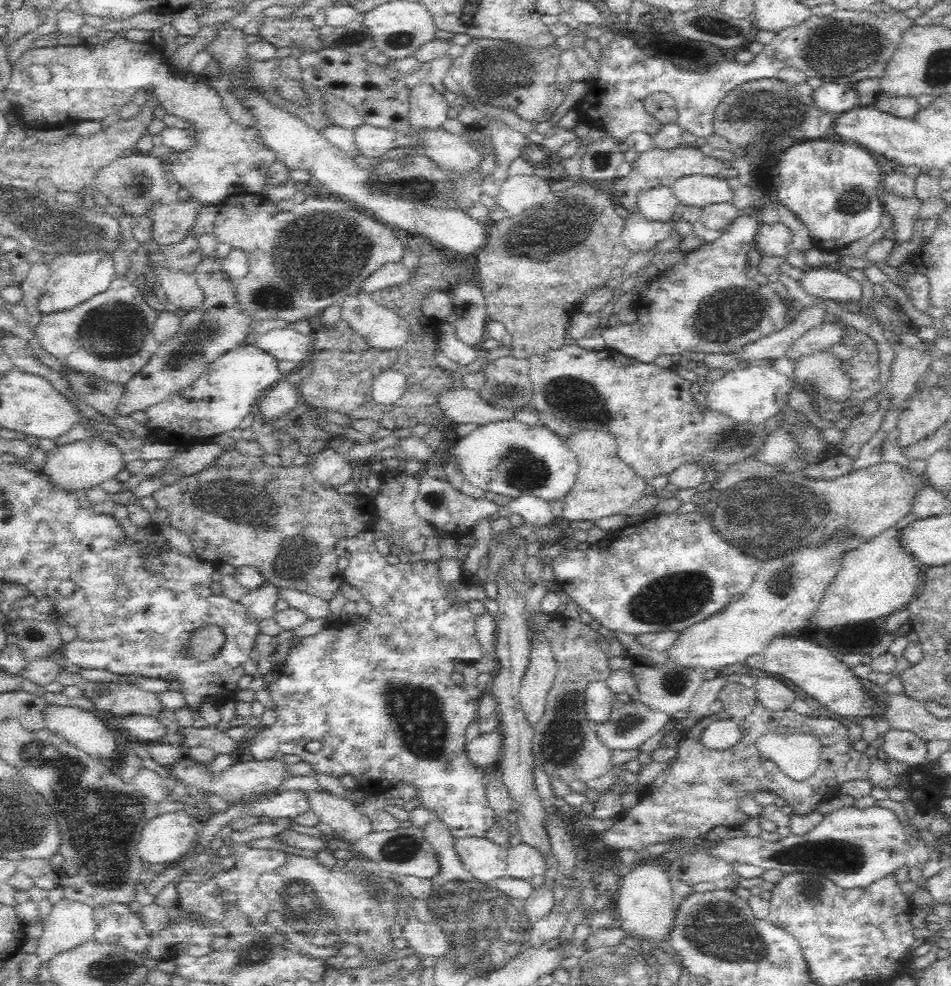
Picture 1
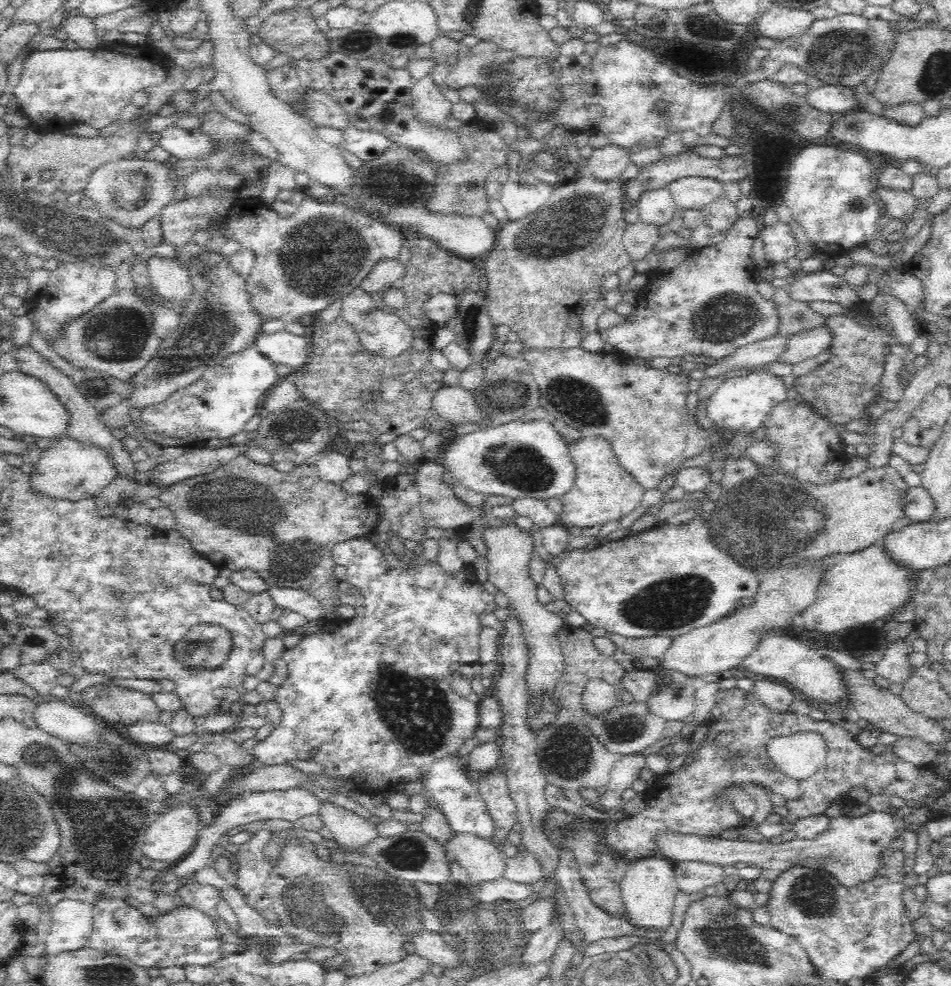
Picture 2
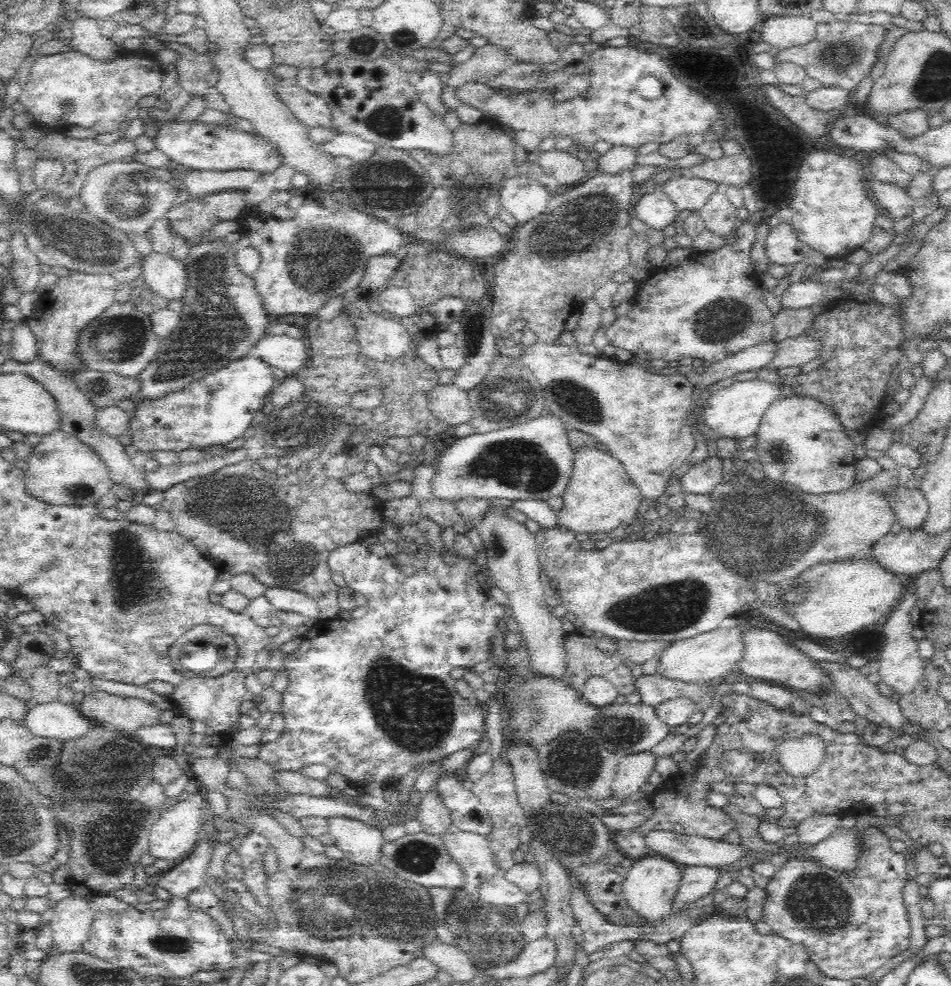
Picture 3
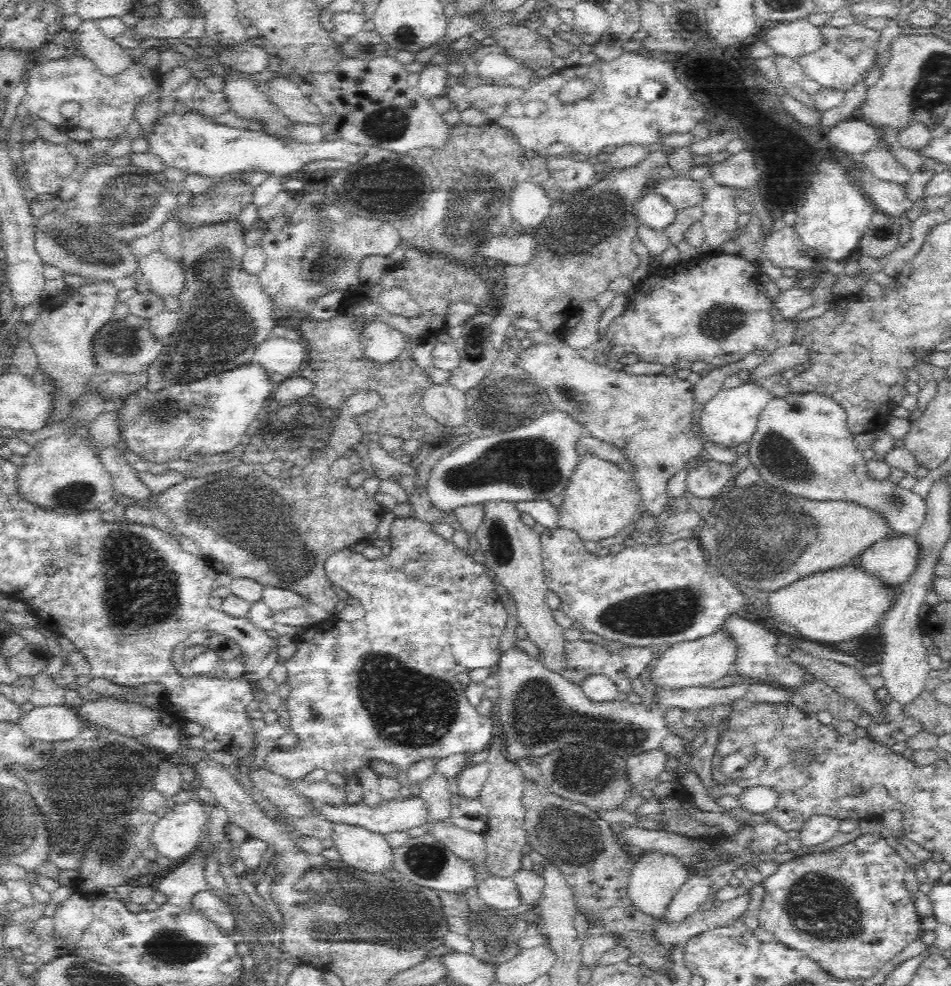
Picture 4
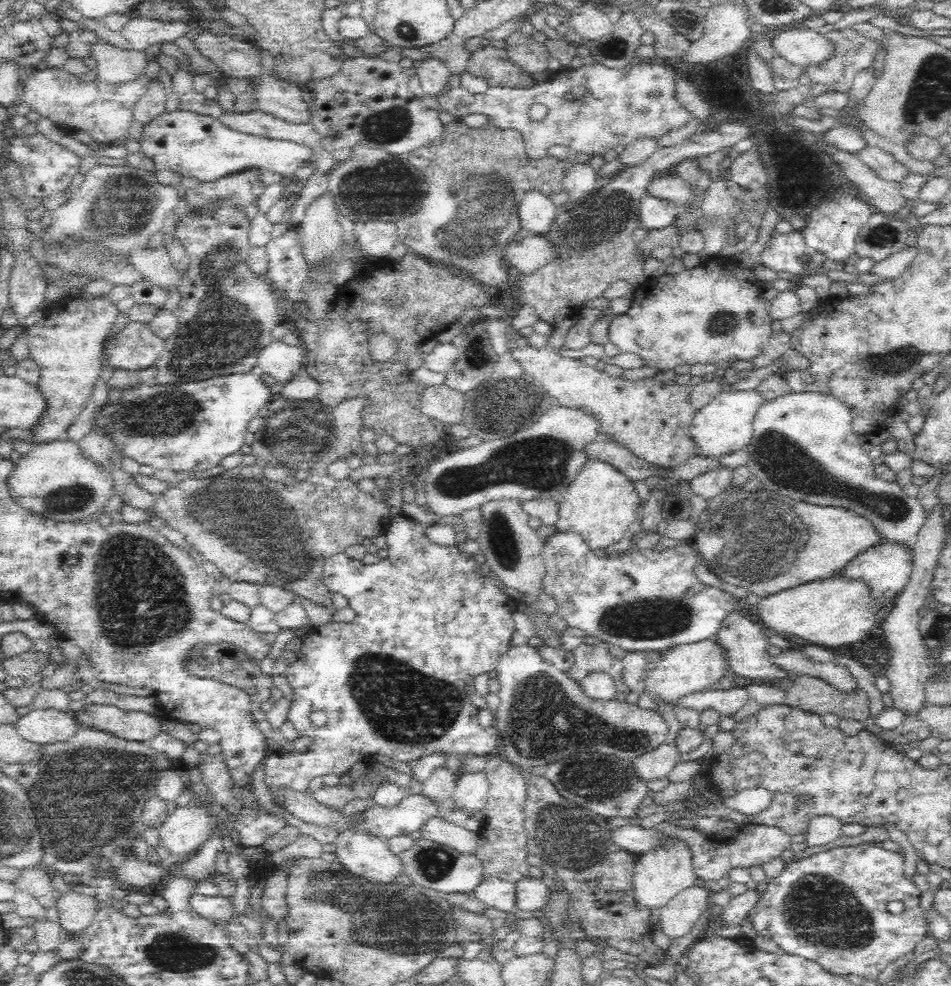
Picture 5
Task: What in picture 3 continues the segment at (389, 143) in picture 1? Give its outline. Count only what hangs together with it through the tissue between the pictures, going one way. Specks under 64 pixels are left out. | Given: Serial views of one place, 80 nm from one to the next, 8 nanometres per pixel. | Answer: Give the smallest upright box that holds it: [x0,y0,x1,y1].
[320,132,378,163]

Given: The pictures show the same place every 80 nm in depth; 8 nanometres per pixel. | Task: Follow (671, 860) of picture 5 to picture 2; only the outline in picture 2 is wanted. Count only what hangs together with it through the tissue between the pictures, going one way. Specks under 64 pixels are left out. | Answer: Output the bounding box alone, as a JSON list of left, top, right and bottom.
[621,855,678,932]

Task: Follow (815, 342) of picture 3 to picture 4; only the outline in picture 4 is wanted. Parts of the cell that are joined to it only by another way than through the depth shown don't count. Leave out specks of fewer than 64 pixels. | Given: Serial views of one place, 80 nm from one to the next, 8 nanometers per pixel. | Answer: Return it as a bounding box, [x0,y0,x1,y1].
[747,343,810,382]

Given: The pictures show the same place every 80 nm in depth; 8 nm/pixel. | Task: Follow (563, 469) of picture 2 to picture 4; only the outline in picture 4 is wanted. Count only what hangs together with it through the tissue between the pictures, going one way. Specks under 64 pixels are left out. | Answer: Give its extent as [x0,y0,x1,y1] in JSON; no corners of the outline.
[427,408,590,512]

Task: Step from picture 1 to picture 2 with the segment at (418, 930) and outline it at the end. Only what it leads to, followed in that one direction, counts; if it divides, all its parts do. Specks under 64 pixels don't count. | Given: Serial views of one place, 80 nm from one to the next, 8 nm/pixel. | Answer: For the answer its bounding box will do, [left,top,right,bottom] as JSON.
[409,929,460,968]

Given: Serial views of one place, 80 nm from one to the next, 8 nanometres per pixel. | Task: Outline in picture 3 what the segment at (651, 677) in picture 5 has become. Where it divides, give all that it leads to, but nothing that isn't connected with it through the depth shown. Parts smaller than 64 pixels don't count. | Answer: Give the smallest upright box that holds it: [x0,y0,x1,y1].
[658,616,752,683]

